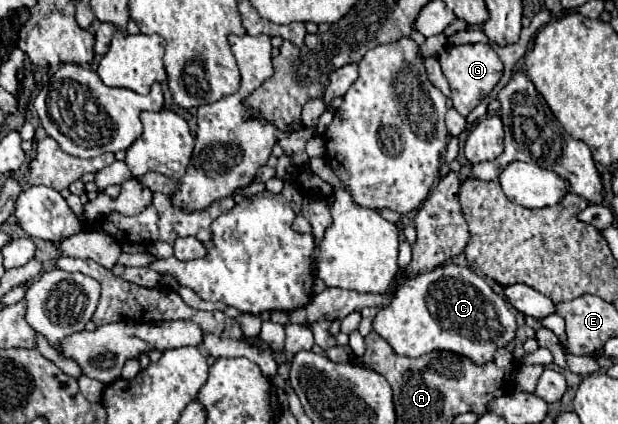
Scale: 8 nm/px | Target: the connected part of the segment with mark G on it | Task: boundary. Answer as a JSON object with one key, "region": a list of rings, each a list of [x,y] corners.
{"region":[[[473,43],[473,45],[447,45],[445,51],[439,55],[441,69],[451,85],[453,91],[453,107],[461,115],[469,115],[499,83],[503,77],[503,63],[495,49],[487,43]]]}

